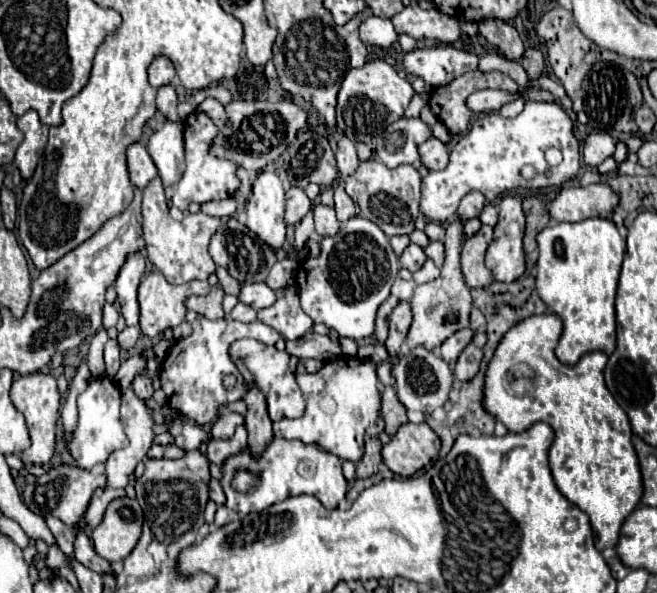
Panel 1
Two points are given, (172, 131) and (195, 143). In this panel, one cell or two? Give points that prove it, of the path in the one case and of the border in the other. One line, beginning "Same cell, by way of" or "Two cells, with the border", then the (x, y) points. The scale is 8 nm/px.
Two cells, with the border (171, 189), (173, 185), (176, 185), (180, 181), (180, 178), (184, 175), (186, 169), (185, 144), (183, 139), (184, 125), (182, 122)

